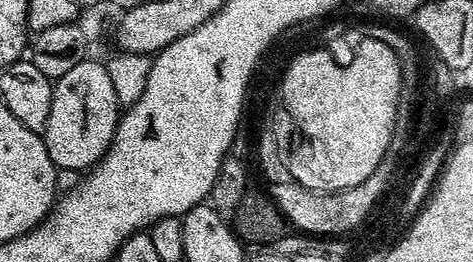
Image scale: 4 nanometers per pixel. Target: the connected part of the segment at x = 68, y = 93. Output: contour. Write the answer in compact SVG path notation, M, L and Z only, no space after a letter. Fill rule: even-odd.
M91 61L73 64L65 76L53 82L55 91L49 108L49 124L45 124L41 137L59 170L90 171L107 153L119 127L121 104L117 92L113 92L113 80L109 80L109 72L102 61Z

